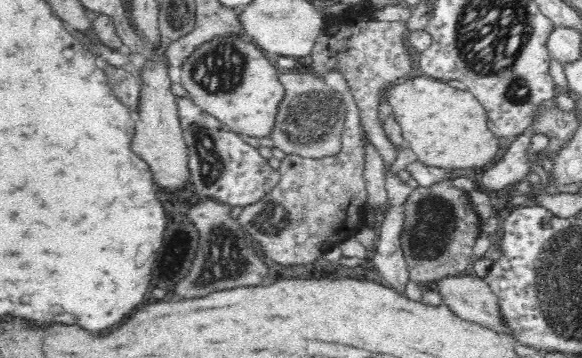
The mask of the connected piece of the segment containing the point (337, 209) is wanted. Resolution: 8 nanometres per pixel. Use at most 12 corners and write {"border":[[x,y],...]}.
{"border":[[341,68],[340,152],[286,154],[277,187],[235,218],[284,266],[362,225],[365,138]]}

